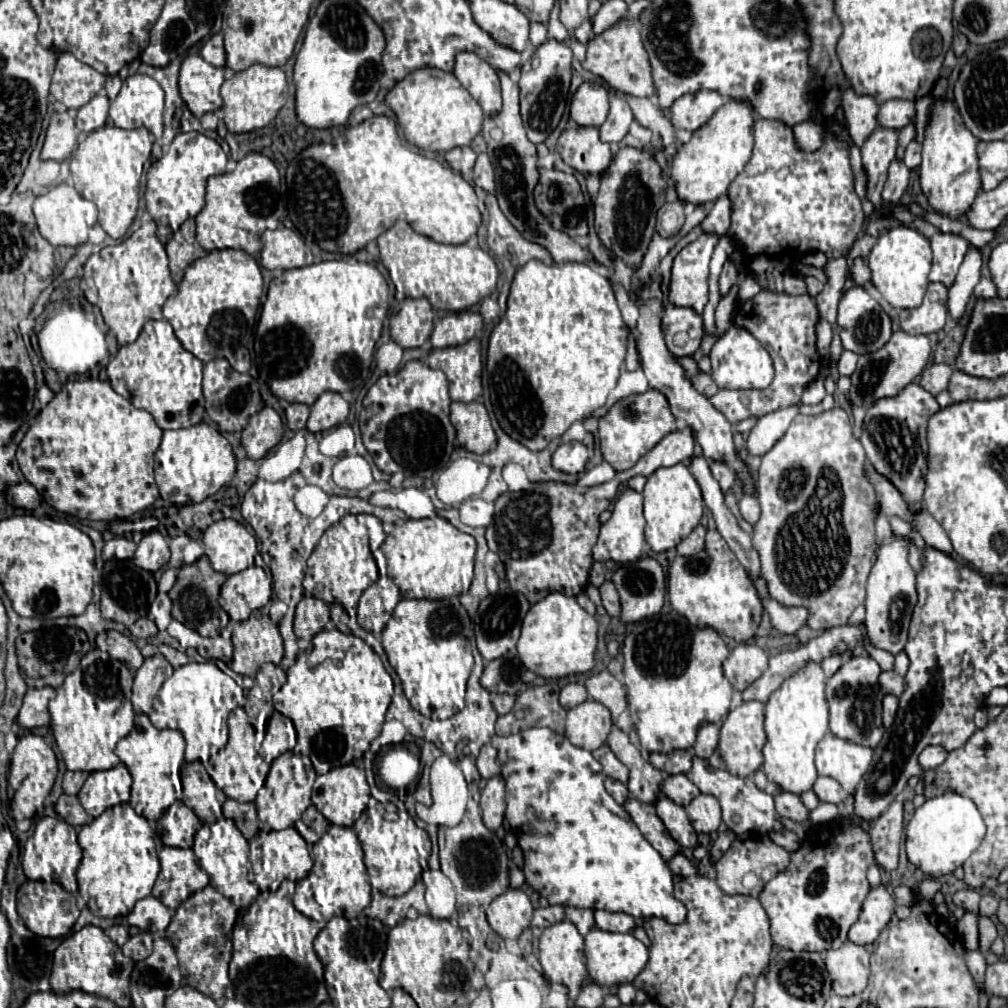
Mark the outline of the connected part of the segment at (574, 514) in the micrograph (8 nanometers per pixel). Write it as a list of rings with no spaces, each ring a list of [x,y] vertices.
[[[691,428],[675,430],[675,432],[667,434],[653,450],[649,450],[649,454],[645,454],[631,470],[617,472],[617,476],[613,480],[603,482],[599,486],[585,488],[579,484],[565,484],[565,482],[533,482],[531,490],[501,494],[495,500],[495,518],[487,526],[485,538],[487,538],[489,550],[495,552],[501,558],[501,562],[505,564],[505,572],[507,572],[511,590],[525,594],[529,604],[537,604],[541,598],[545,598],[551,592],[561,592],[561,594],[569,594],[569,596],[581,594],[589,584],[589,570],[593,566],[591,550],[597,542],[599,528],[601,528],[599,514],[605,512],[611,506],[611,502],[617,498],[619,486],[633,476],[649,476],[661,466],[675,466],[675,464],[691,458],[693,446],[695,446],[695,438],[691,434]]]

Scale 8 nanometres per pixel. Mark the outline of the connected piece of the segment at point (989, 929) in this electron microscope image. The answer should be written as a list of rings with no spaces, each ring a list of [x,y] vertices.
[[[979,916],[979,944],[981,944],[981,952],[987,956],[989,964],[997,960],[997,956],[993,956],[989,950],[989,946],[993,944],[995,938],[997,938],[997,930],[995,930],[995,924],[991,922],[991,918]]]

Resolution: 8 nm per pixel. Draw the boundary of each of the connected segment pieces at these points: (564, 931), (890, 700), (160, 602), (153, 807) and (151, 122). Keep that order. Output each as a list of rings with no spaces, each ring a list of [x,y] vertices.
[[[563,920],[559,924],[553,924],[541,932],[539,938],[539,962],[543,968],[543,974],[551,984],[565,984],[569,988],[571,1000],[575,1000],[581,992],[581,984],[589,978],[587,976],[587,964],[583,954],[583,936],[577,932],[577,928]]]
[[[887,694],[887,696],[883,698],[883,726],[885,726],[885,728],[889,728],[889,726],[893,724],[895,714],[897,714],[897,708],[899,708],[897,696]]]
[[[157,594],[149,607],[148,617],[151,620],[155,620],[155,624],[157,624],[159,630],[168,628],[169,622],[171,622],[171,600],[169,600],[168,594]]]
[[[145,714],[135,718],[133,730],[117,742],[115,754],[131,772],[131,800],[137,814],[155,822],[173,802],[182,798],[181,768],[185,761],[185,738],[179,730],[157,730]]]
[[[129,76],[119,96],[111,102],[109,116],[117,128],[133,130],[145,126],[159,138],[163,134],[163,88],[151,76]]]

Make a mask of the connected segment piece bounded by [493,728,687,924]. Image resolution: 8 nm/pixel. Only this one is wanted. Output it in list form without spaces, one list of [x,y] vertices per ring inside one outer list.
[[[529,728],[521,734],[493,736],[499,754],[501,776],[507,790],[505,818],[525,856],[525,880],[549,904],[589,910],[625,912],[637,918],[659,916],[671,924],[685,920],[685,906],[673,898],[673,876],[661,854],[645,840],[627,810],[613,800],[603,786],[601,764],[591,752],[573,746],[565,736],[549,728]]]

